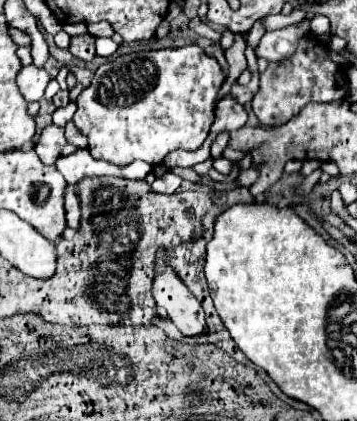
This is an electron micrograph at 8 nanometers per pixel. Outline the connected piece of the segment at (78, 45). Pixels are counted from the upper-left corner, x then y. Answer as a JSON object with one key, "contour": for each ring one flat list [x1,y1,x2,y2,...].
{"contour":[[82,34,82,36,72,36,70,38,70,48,68,48,76,58,88,62,96,56,94,52,94,36,90,34]]}

